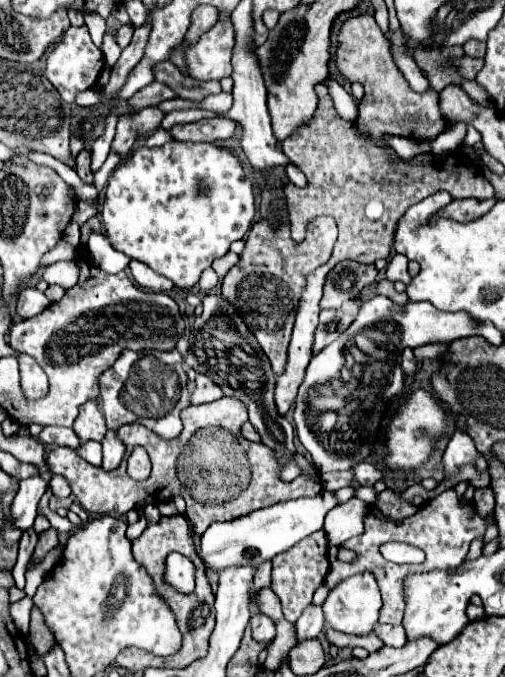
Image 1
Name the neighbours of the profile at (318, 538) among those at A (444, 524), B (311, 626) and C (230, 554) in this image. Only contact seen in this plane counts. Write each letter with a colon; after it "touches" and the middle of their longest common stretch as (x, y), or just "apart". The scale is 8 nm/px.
A: touches (327, 572)
B: touches (301, 613)
C: touches (296, 543)

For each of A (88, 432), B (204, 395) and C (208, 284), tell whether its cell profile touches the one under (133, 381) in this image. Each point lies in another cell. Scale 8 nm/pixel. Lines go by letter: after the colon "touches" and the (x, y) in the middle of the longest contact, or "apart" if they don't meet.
A: touches (103, 415)
B: touches (190, 396)
C: apart

